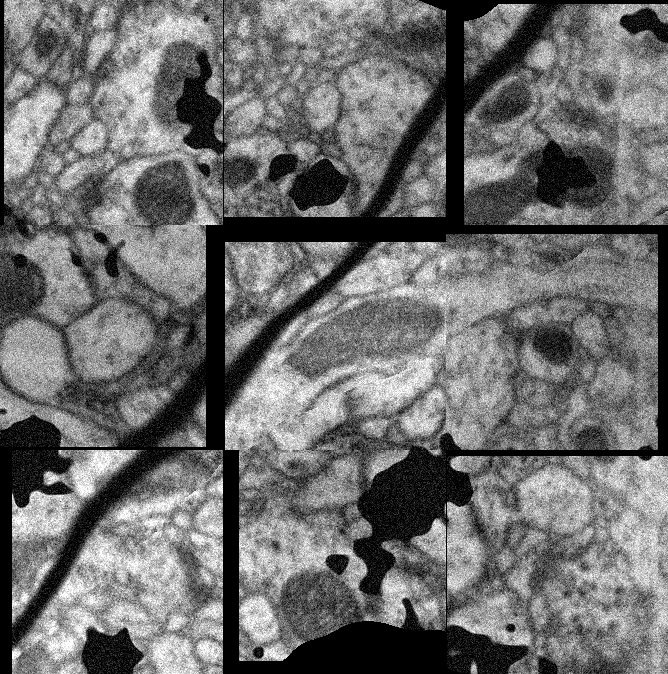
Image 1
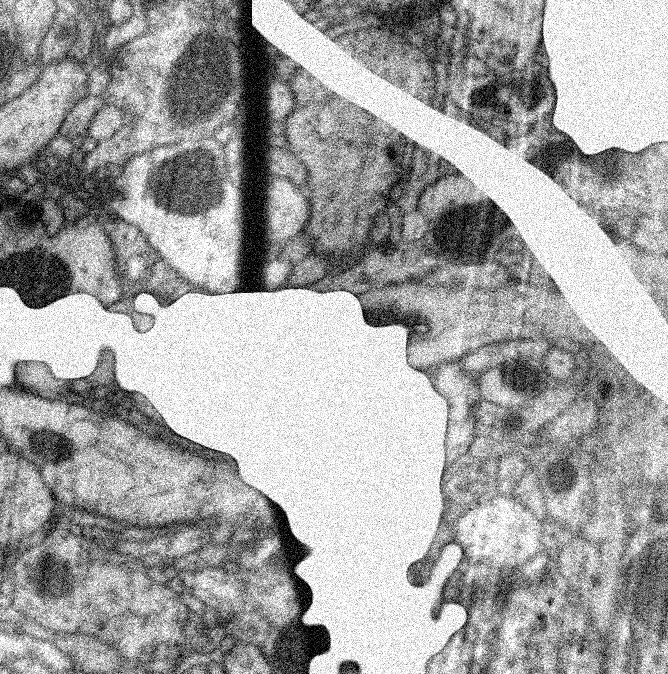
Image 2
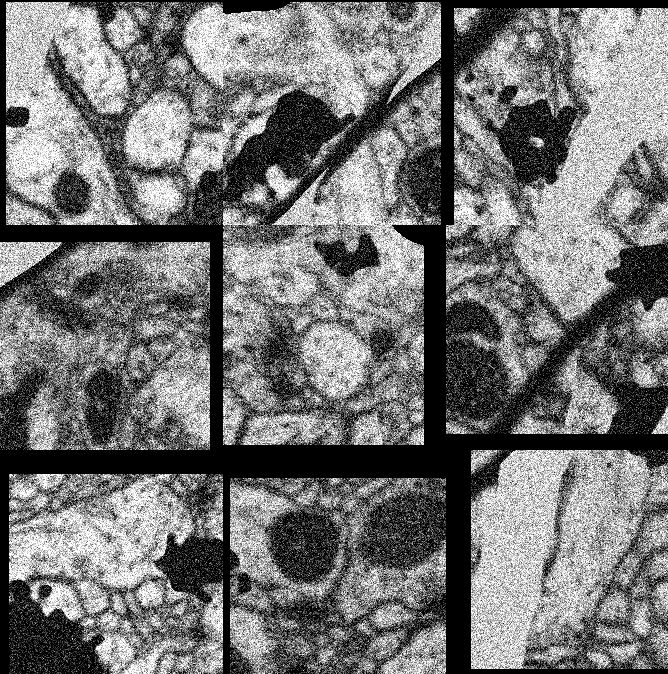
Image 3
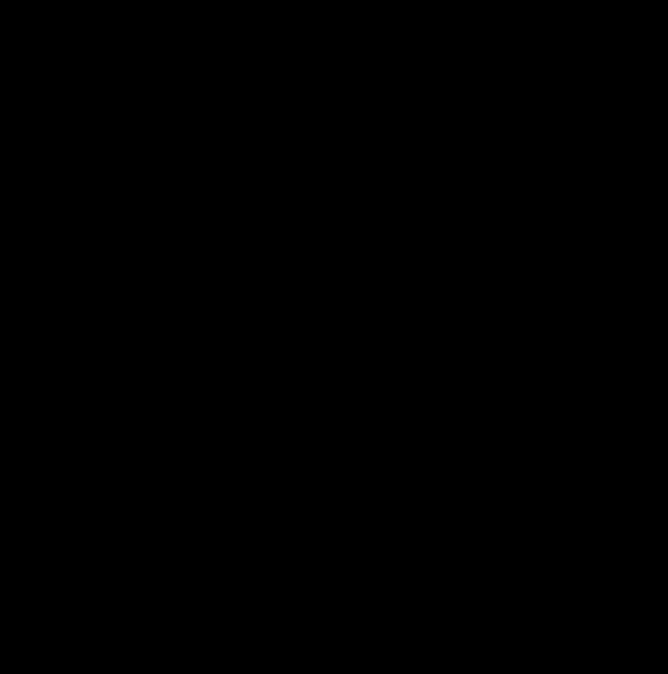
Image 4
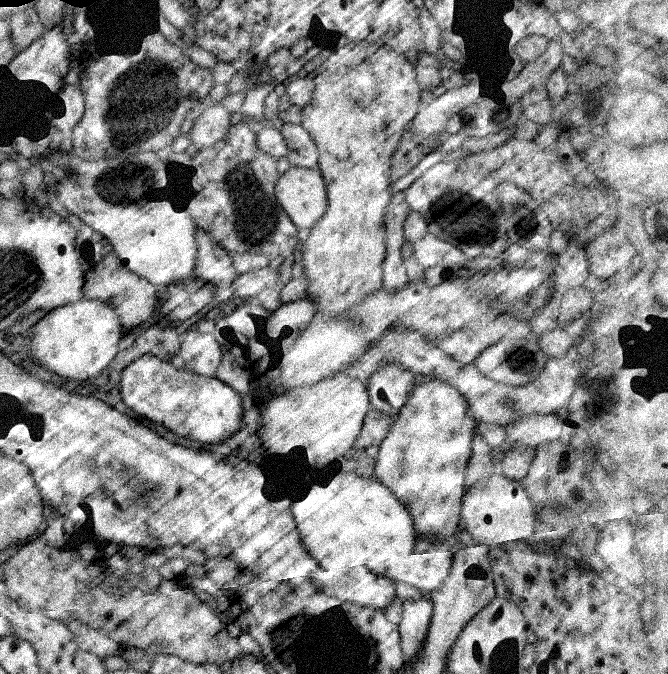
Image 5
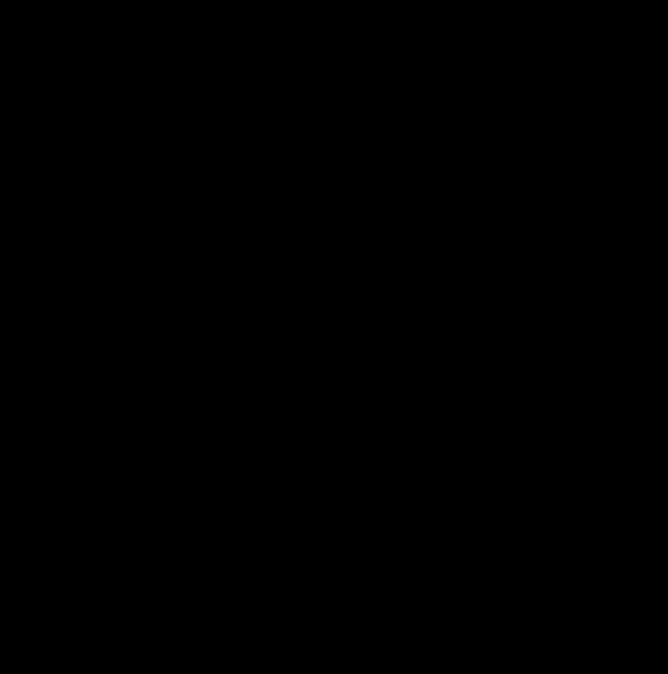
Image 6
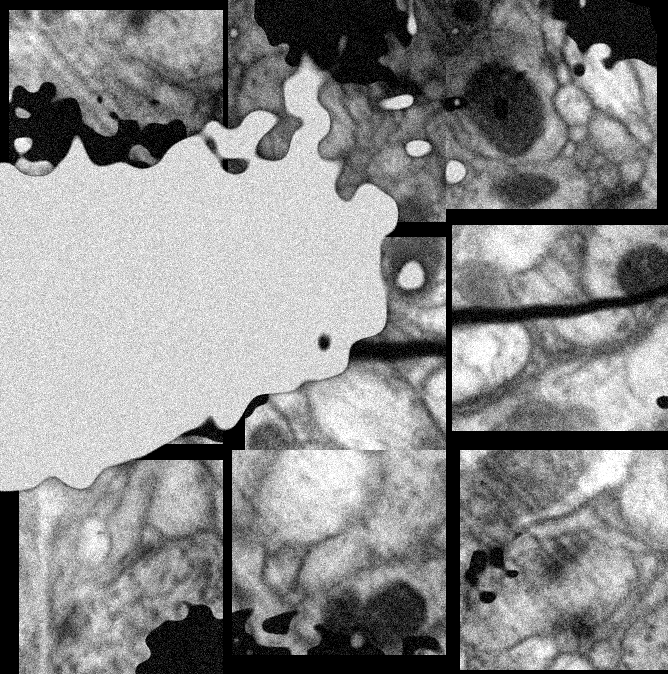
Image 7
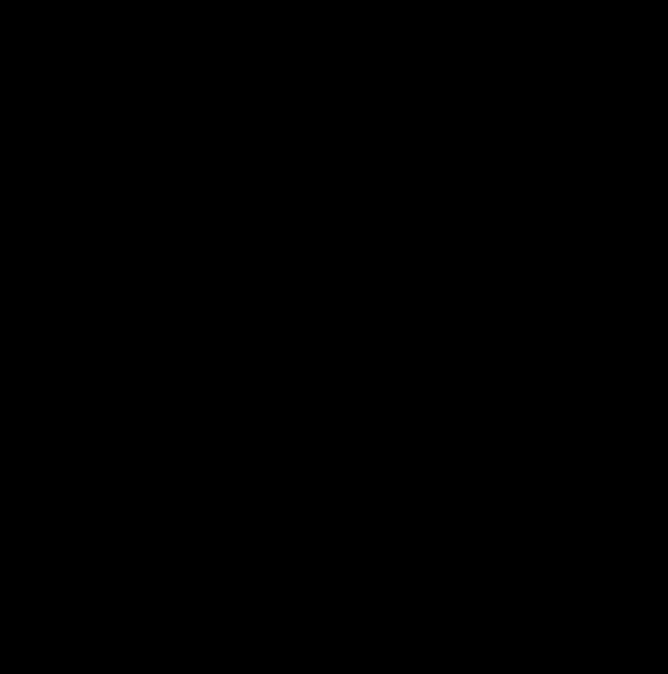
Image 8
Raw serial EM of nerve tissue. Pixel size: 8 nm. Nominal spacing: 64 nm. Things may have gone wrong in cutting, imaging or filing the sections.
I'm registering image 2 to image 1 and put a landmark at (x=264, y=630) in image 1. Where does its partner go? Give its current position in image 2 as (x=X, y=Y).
(x=255, y=673)

